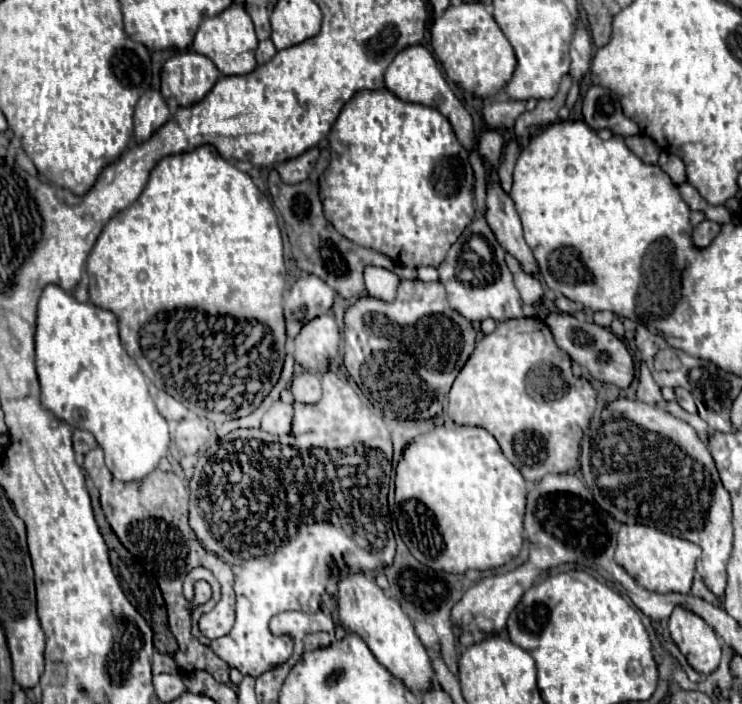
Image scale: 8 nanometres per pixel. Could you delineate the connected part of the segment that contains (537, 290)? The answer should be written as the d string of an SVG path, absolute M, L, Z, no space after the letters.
M507 256L507 266L509 266L509 270L511 270L513 278L515 278L515 286L517 286L519 294L521 294L523 304L533 304L537 298L543 296L541 280L535 274L527 274L521 268L521 264L511 256Z

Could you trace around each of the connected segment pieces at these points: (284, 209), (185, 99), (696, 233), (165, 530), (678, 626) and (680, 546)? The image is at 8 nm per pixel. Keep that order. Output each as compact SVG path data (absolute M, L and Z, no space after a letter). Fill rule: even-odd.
M323 150L321 158L317 162L317 168L311 172L311 176L307 180L303 180L299 184L283 184L279 174L275 170L271 170L269 172L269 192L271 192L275 208L279 208L281 216L283 216L297 266L307 274L317 274L335 290L343 290L341 292L343 296L361 296L361 294L365 294L363 268L367 264L373 264L373 266L383 266L383 268L393 270L395 262L389 256L383 256L381 252L371 252L371 248L359 248L357 244L351 244L351 240L347 240L345 236L335 232L333 224L325 220L321 200L319 200L317 180L327 166L327 158L329 158L329 152Z
M183 52L169 58L161 70L161 88L169 92L179 106L193 106L215 86L219 70L211 60L197 52Z
M711 220L699 222L695 226L695 230L693 230L693 242L695 242L695 246L699 246L699 248L709 246L711 240L719 234L719 230L721 230L721 226L717 222L711 222Z
M93 448L91 452L85 454L85 470L89 478L93 480L95 488L99 490L99 500L101 508L107 516L107 522L111 524L113 532L121 540L121 544L139 560L139 564L151 572L163 592L163 600L167 606L167 616L169 616L169 630L175 636L179 650L173 654L173 660L179 670L185 672L195 672L195 670L207 670L217 682L227 684L229 682L229 666L211 652L205 644L195 640L191 636L191 608L189 602L183 596L183 578L187 572L195 566L211 568L215 578L221 582L223 588L223 600L221 602L235 602L235 592L233 592L233 572L229 564L219 560L215 554L207 552L201 548L201 544L195 538L195 532L187 524L187 514L189 514L189 492L183 484L183 480L173 474L173 472L163 472L155 468L149 476L143 480L135 480L129 484L117 484L113 482L105 462L103 462L103 450ZM143 520L163 520L173 526L139 526Z
M675 608L667 620L671 640L699 674L711 674L721 660L721 642L713 628L687 608Z
M623 524L617 536L617 550L615 550L615 562L627 570L627 574L643 588L659 594L679 592L687 594L691 590L693 574L695 574L695 562L701 556L701 548L697 544L691 544L689 540L681 540L669 534L663 534L655 528L643 526L643 524Z

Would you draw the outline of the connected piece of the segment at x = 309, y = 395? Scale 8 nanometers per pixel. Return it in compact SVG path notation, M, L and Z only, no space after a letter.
M303 372L293 380L291 392L295 396L297 402L305 402L305 404L315 404L321 398L321 380L315 374Z

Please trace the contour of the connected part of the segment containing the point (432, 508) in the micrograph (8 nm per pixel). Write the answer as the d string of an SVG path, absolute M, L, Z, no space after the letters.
M437 426L435 430L417 436L403 452L403 458L397 464L397 476L395 476L395 504L397 504L397 526L401 532L401 538L409 552L429 568L451 572L451 574L465 574L467 570L491 570L507 564L511 558L515 558L523 546L523 516L525 516L525 502L527 502L527 482L521 476L521 472L503 456L497 440L493 434L489 434L485 428L479 426L459 426L459 428L445 428Z

